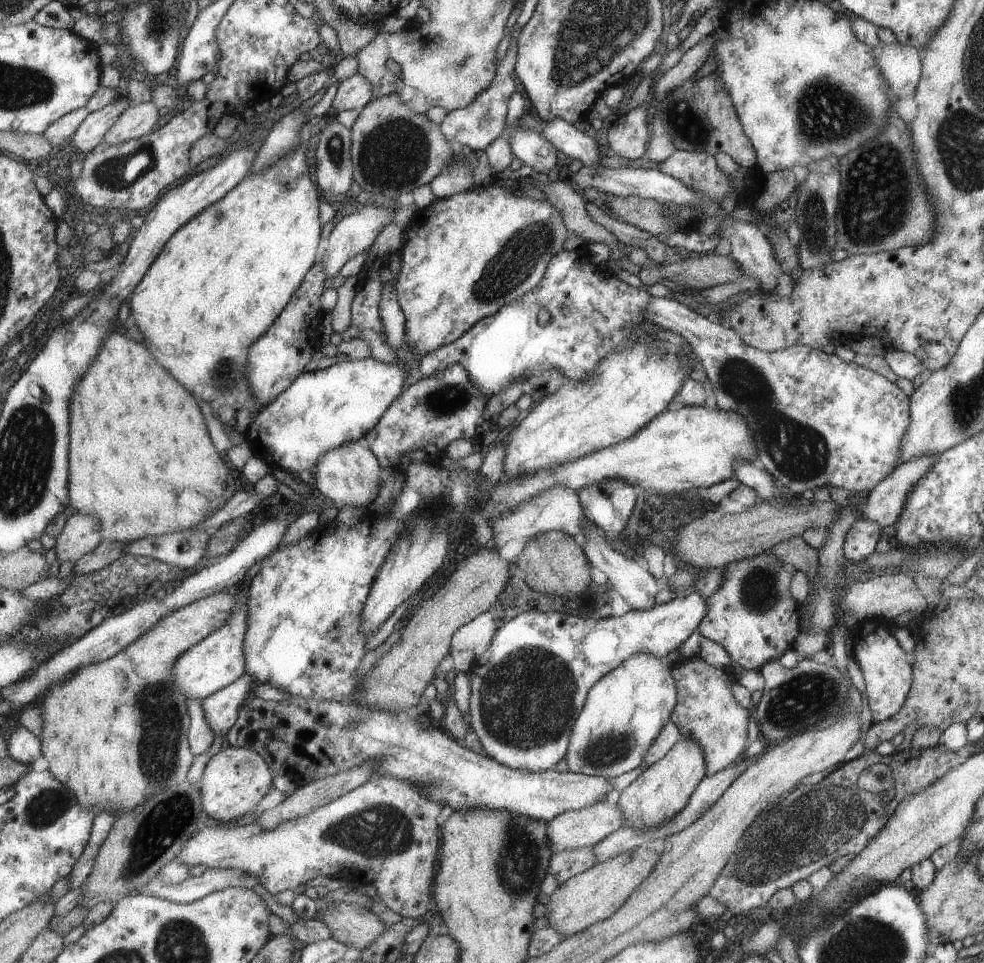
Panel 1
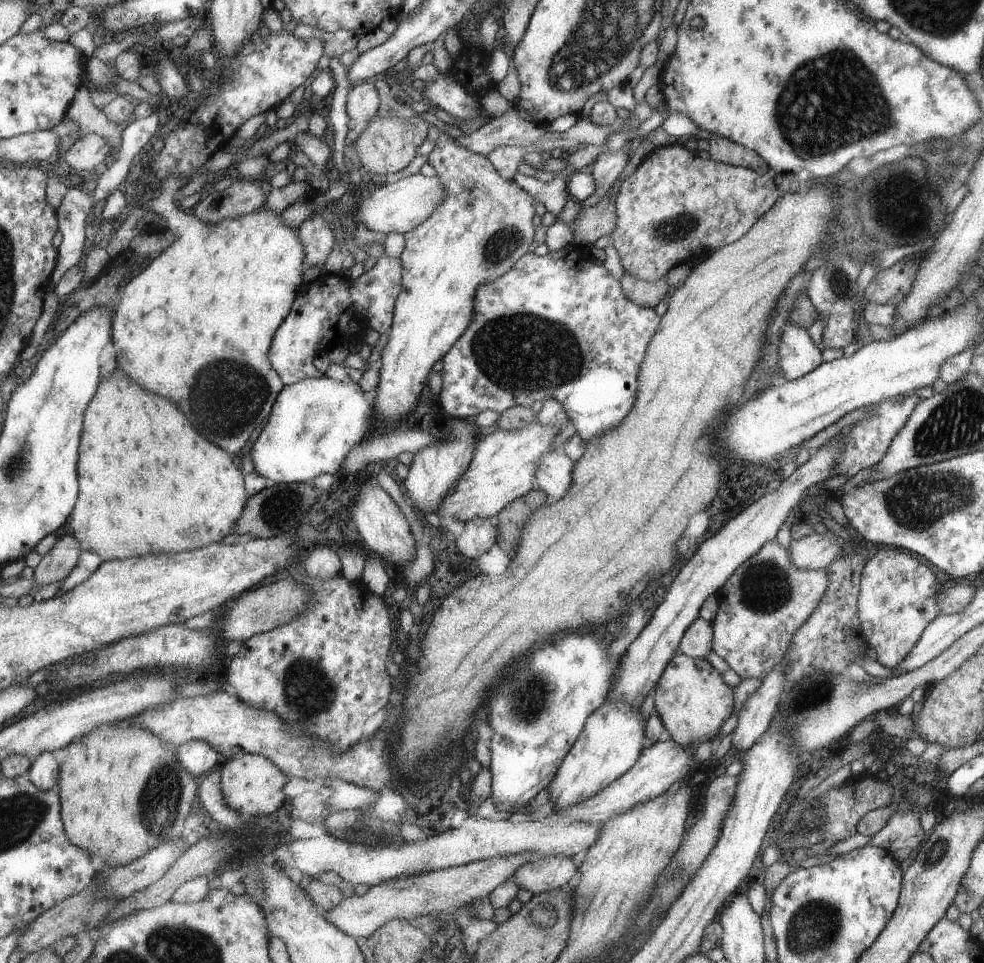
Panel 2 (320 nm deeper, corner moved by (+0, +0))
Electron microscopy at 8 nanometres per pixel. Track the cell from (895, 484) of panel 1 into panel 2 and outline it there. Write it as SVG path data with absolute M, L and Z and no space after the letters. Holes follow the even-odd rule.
M814 532L800 540L792 540L788 546L788 555L795 568L814 571L825 568L845 548L840 538L831 532L824 535Z

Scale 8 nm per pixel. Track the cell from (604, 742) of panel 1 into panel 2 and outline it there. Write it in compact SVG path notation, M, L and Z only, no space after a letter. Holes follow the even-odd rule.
M605 701L589 714L580 736L549 781L548 802L551 806L565 809L579 801L585 801L605 786L611 785L633 766L644 748L644 721L639 717L638 710L621 701Z

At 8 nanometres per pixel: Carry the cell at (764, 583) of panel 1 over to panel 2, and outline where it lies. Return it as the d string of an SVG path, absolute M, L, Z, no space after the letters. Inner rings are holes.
M775 538L766 542L751 558L745 559L715 592L719 608L710 622L712 641L710 650L722 658L728 668L734 670L740 679L767 677L777 663L781 662L793 633L800 628L818 605L821 594L827 586L828 574L823 569L814 571L795 568L790 561L788 548L783 548Z

